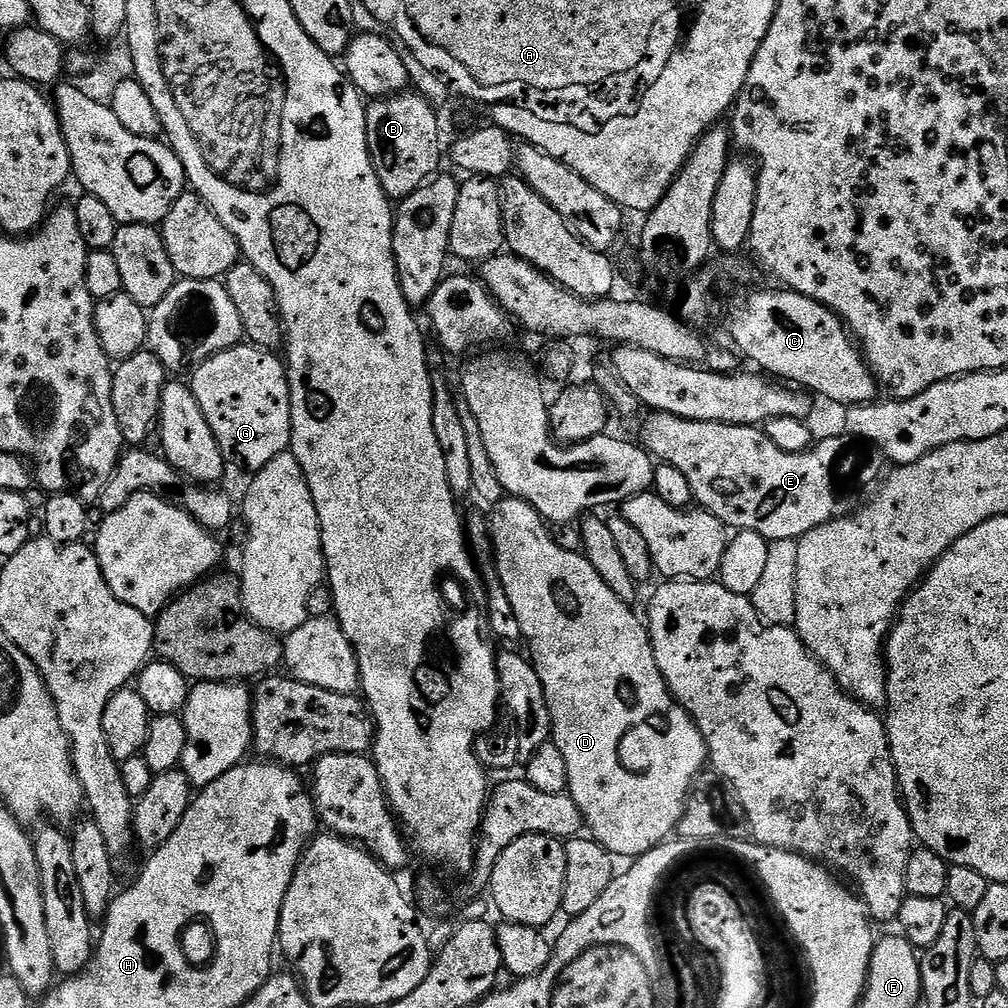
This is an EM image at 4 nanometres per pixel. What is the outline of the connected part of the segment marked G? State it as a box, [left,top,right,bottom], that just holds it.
[190,342,292,473]

